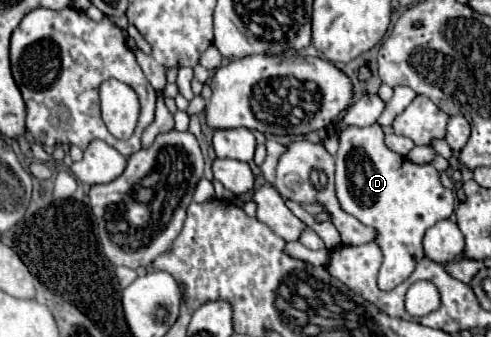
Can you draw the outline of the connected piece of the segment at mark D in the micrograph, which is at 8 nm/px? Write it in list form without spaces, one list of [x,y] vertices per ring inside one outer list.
[[[381,125],[343,129],[339,133],[339,151],[335,155],[335,163],[337,163],[337,173],[335,173],[337,199],[349,215],[359,219],[367,227],[373,227],[375,243],[383,251],[383,263],[379,269],[377,285],[381,291],[391,291],[393,287],[401,285],[413,273],[413,267],[417,267],[417,263],[425,257],[421,247],[423,233],[429,227],[433,227],[437,221],[451,217],[455,209],[455,193],[441,185],[439,173],[431,163],[415,165],[415,163],[409,163],[407,157],[389,151],[383,143]]]

